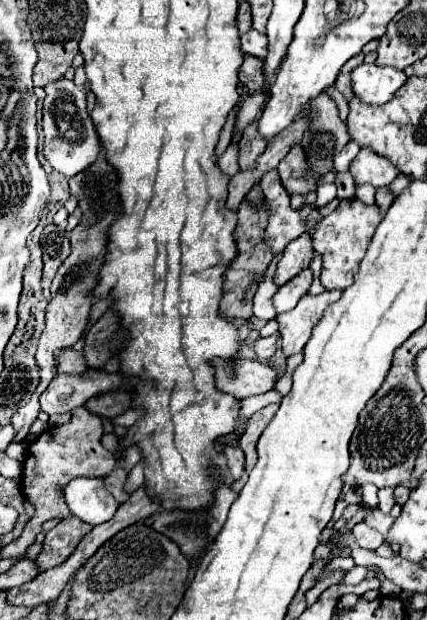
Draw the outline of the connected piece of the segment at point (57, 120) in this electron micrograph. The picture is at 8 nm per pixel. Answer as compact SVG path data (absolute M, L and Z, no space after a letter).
M68 79L46 85L44 99L44 157L64 177L74 177L88 169L100 155L100 141L90 131L90 117L86 113L86 95Z

